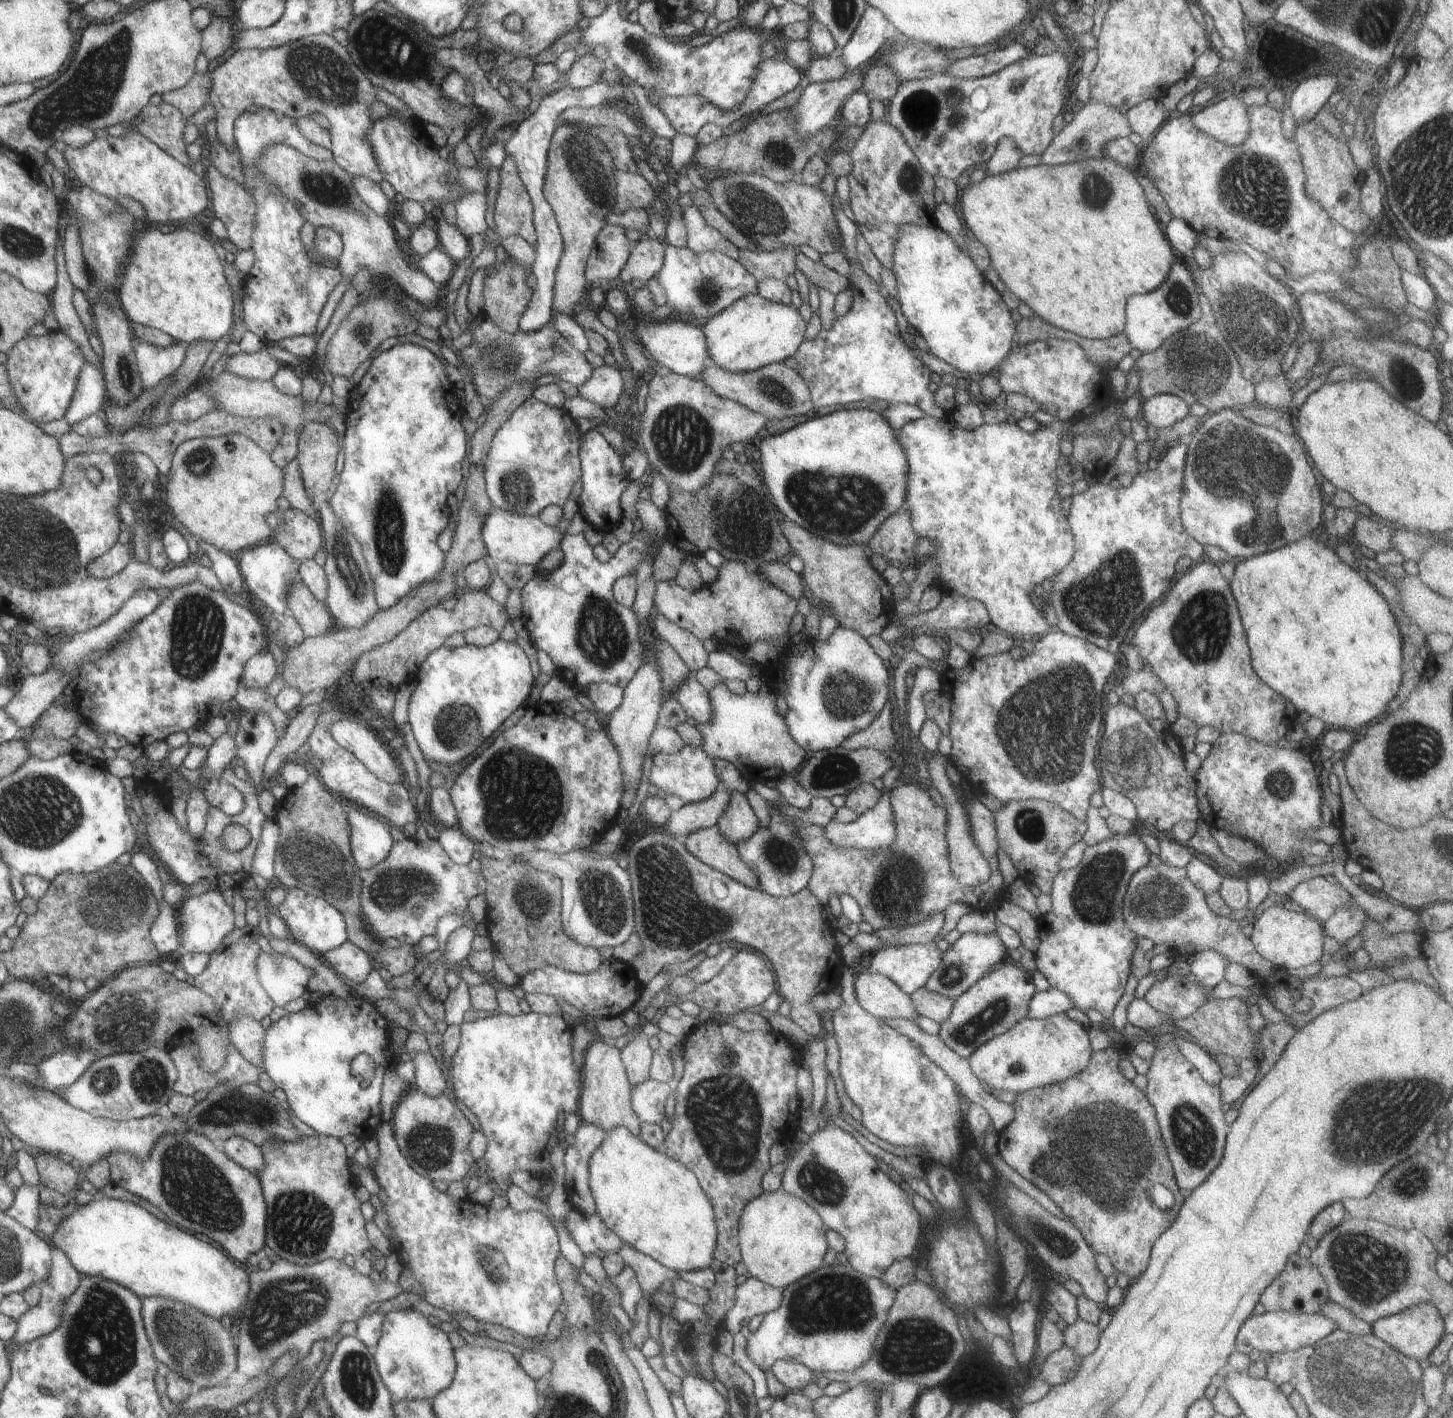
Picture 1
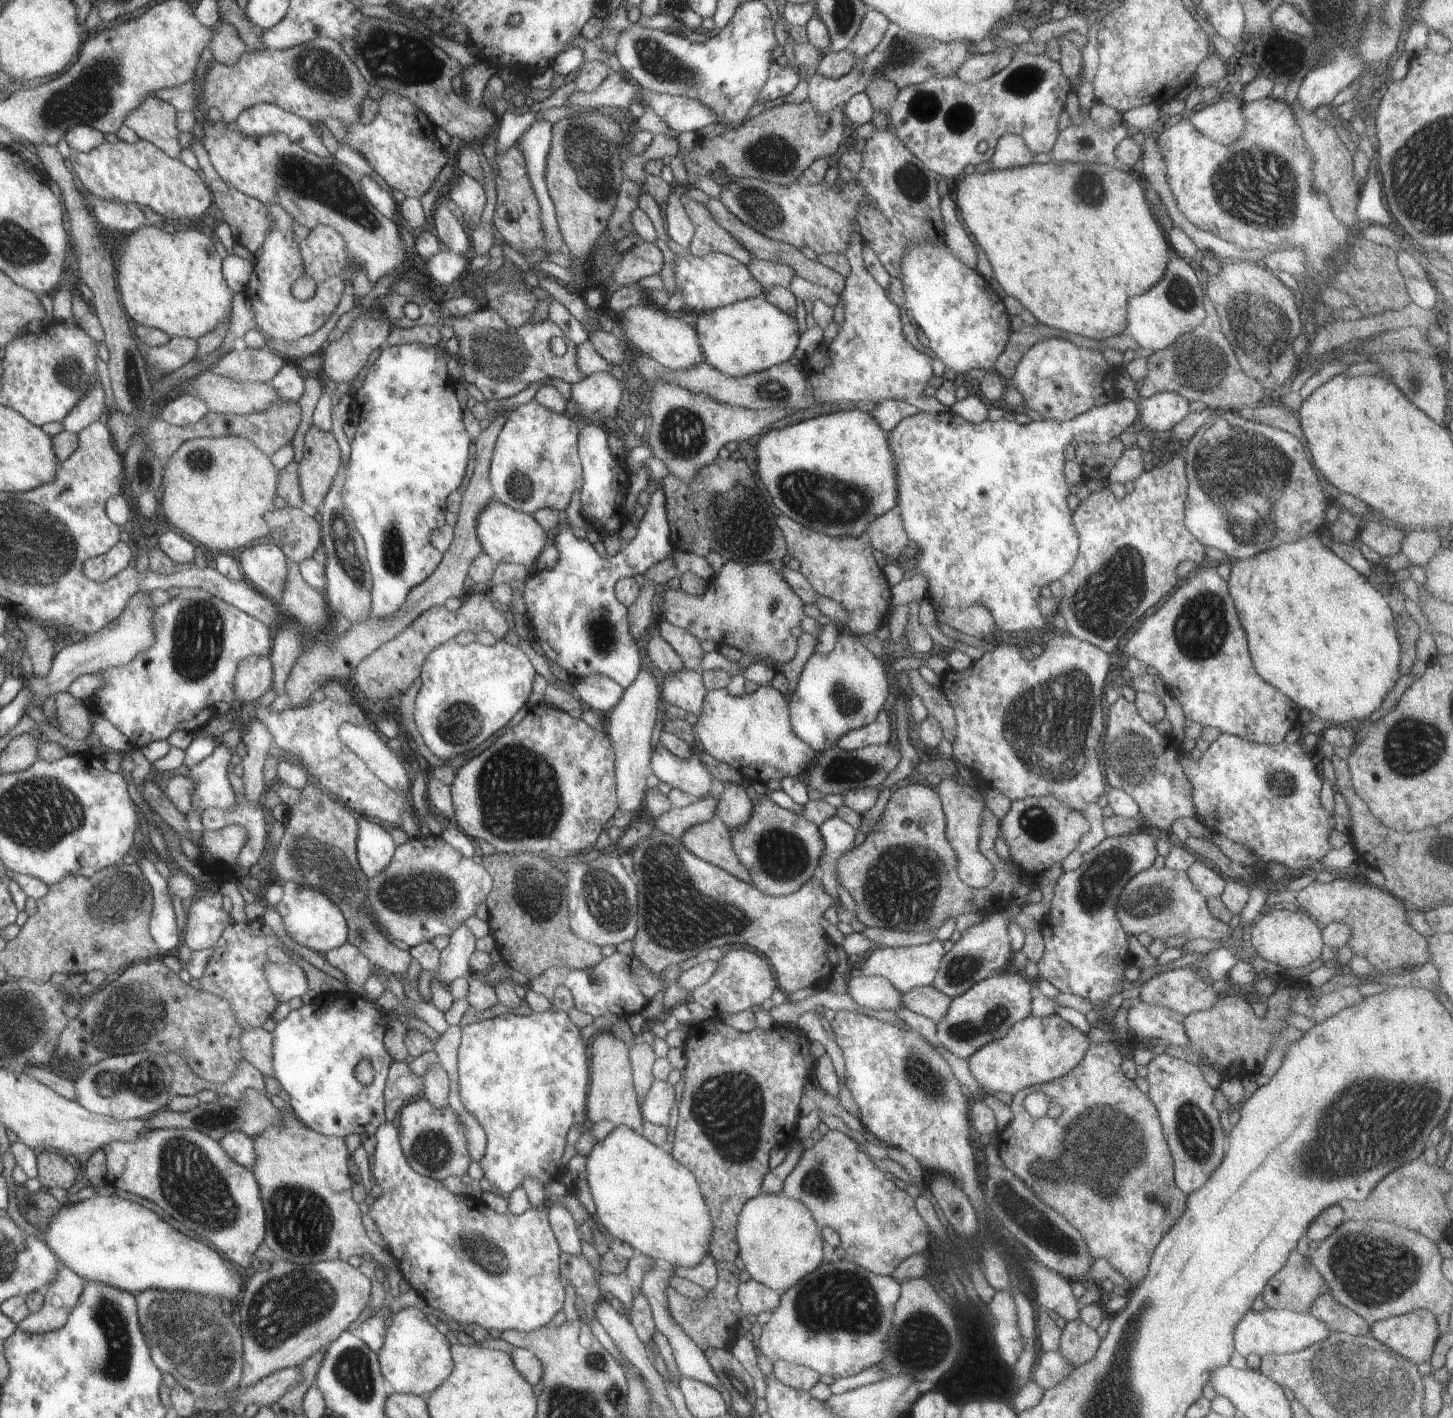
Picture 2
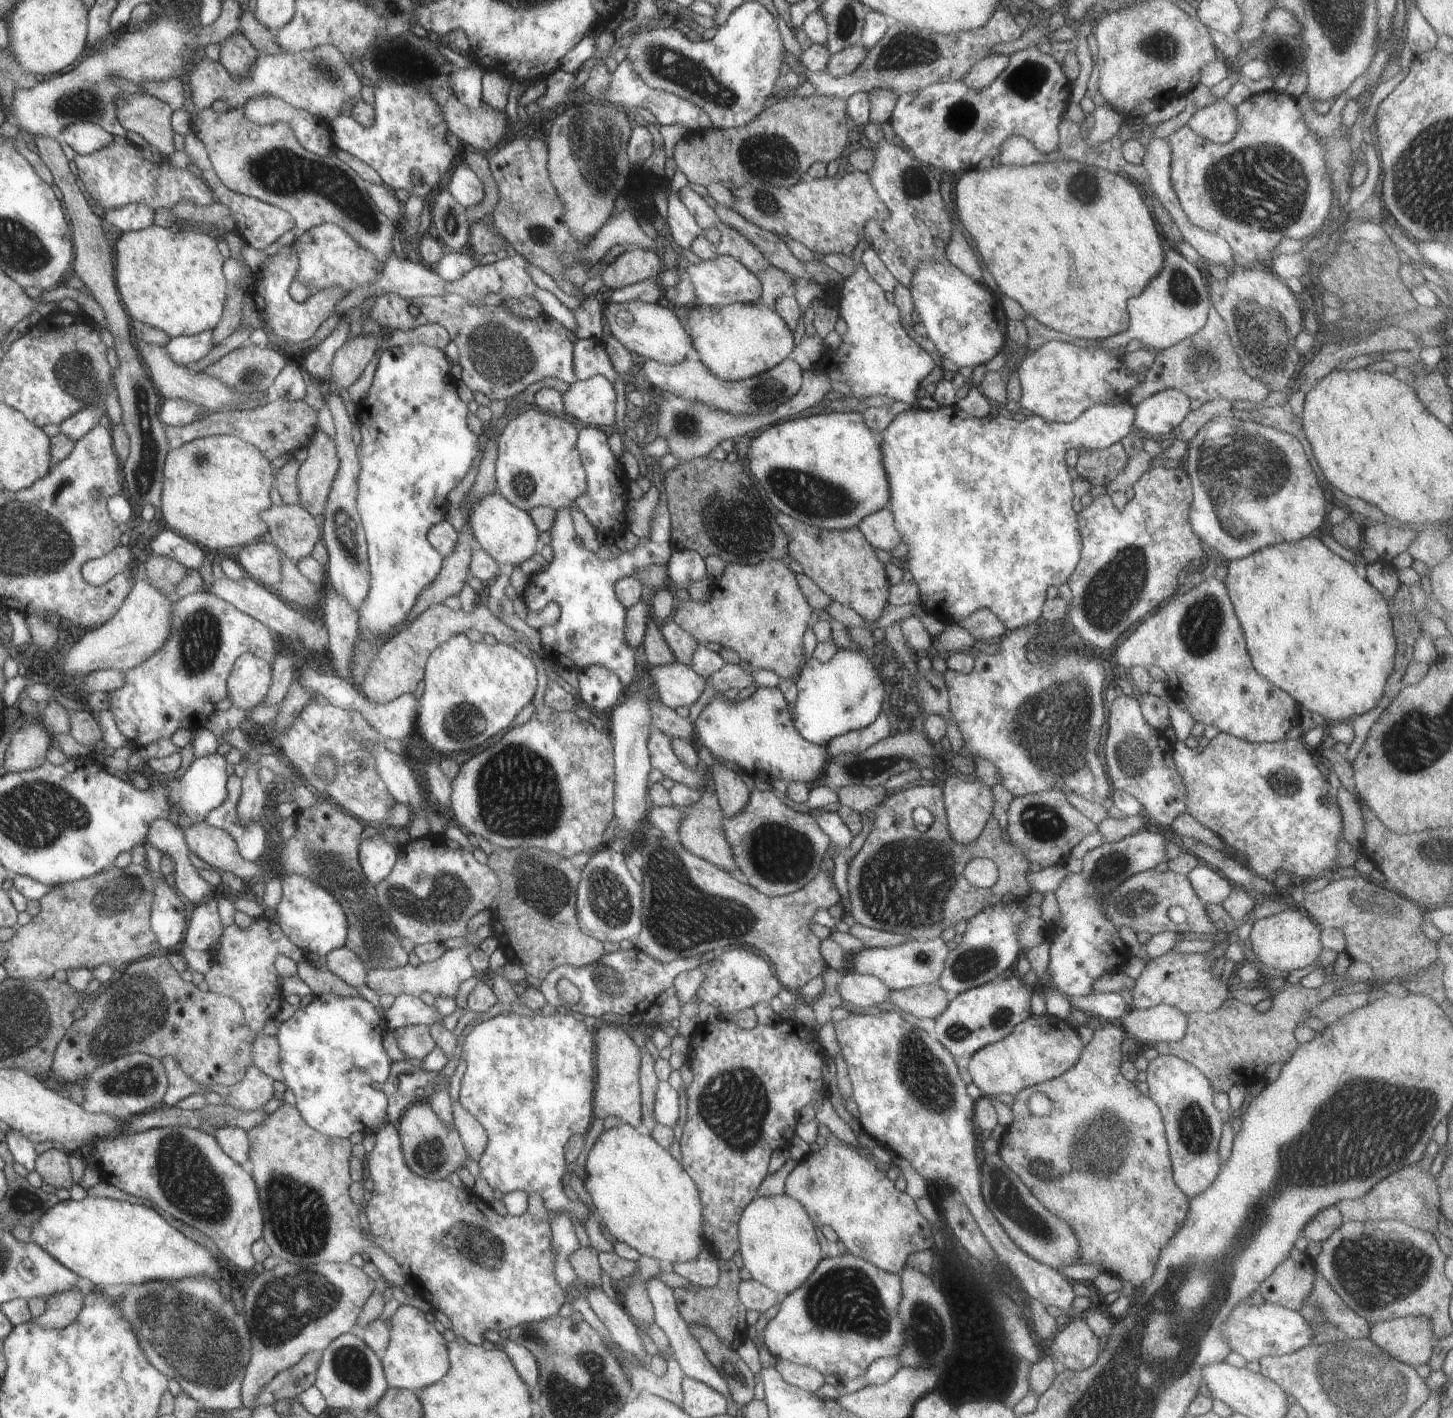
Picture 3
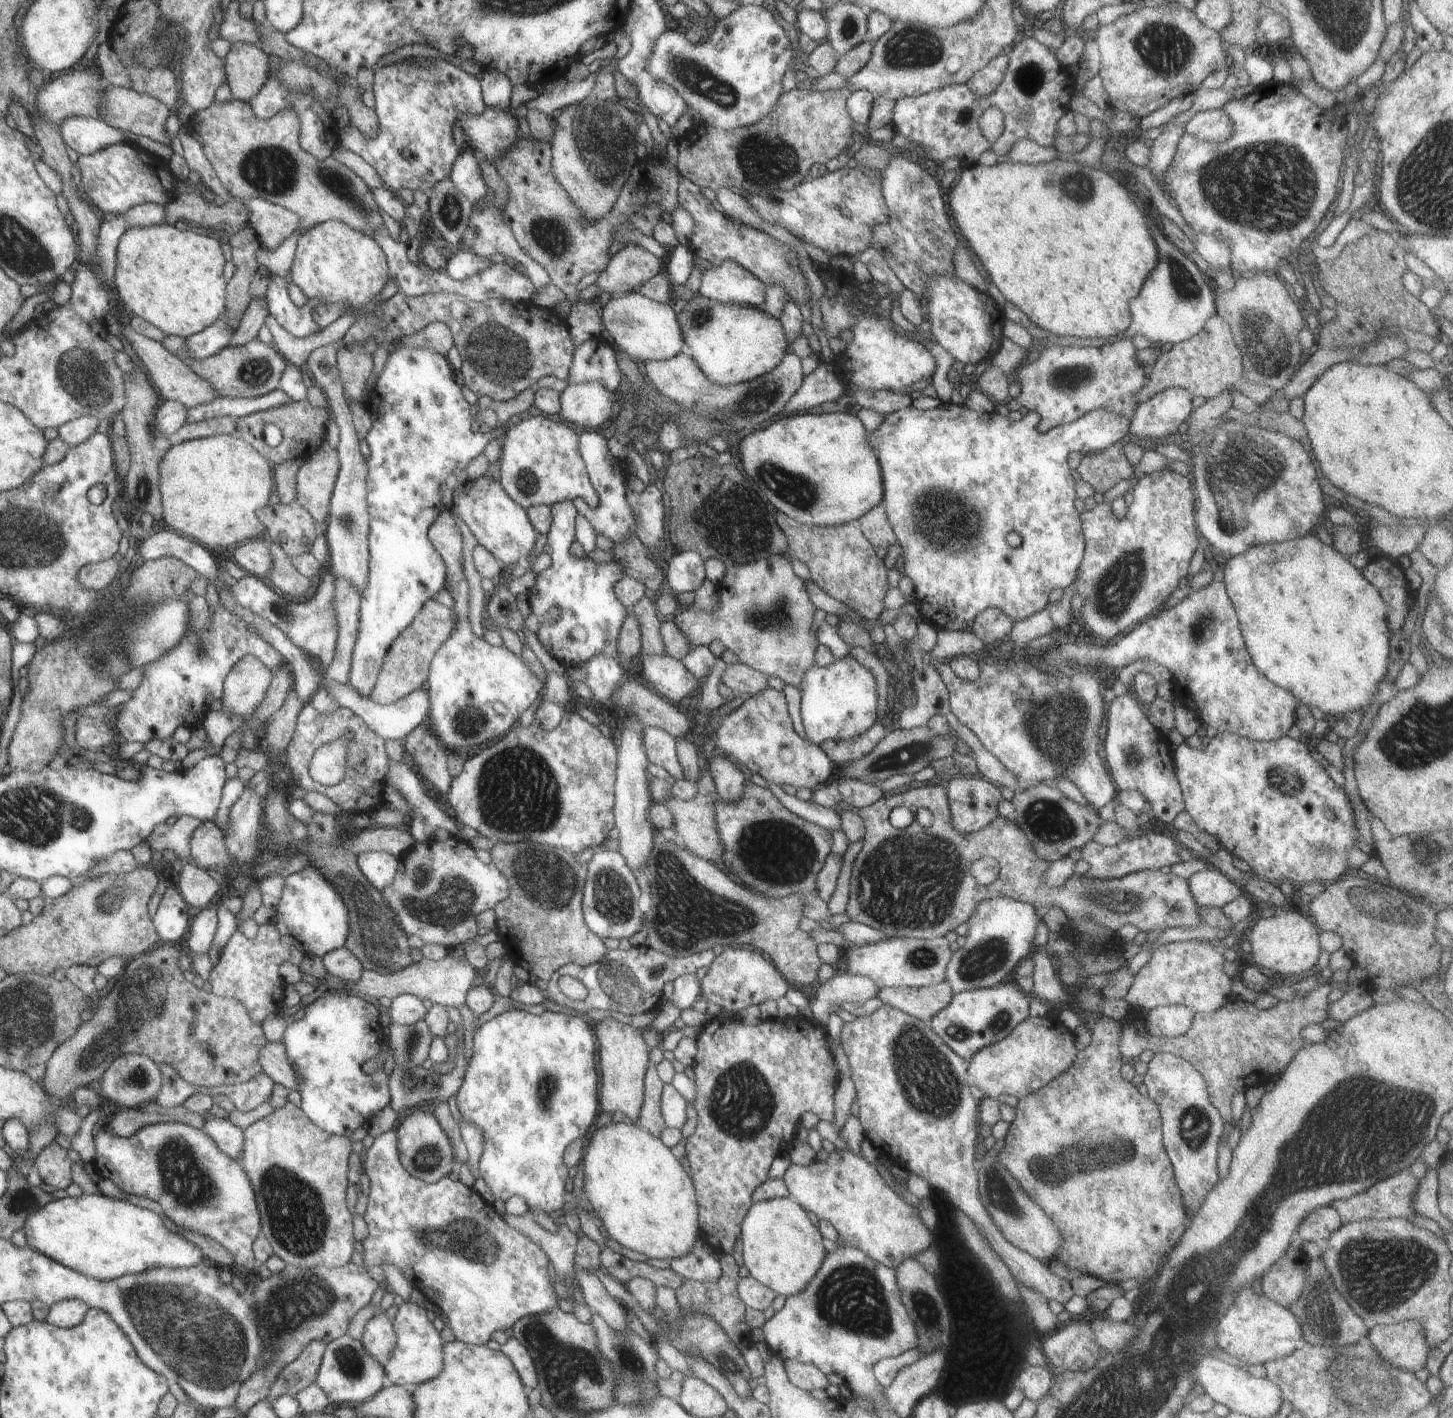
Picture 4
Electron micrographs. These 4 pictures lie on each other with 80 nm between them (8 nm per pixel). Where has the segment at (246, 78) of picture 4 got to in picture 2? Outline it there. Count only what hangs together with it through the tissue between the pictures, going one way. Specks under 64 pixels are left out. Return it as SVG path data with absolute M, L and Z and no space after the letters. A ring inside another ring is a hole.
M222 22L218 23L209 48L216 63L229 67L236 65L240 58L250 50L239 31L231 24L222 24Z

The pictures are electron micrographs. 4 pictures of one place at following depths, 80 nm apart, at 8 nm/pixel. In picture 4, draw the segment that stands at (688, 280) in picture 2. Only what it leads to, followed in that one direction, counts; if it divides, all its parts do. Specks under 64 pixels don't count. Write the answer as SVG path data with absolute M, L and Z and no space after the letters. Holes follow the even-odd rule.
M724 261L703 274L699 294L728 304L764 310L767 286L749 270L734 261Z

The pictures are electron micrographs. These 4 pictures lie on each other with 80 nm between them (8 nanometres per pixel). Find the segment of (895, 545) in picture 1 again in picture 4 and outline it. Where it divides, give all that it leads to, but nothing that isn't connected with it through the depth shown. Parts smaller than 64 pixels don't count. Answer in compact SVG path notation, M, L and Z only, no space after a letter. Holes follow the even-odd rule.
M881 504L872 507L857 521L861 524L864 536L873 547L880 546L880 548L888 549L897 542L893 528L888 522L885 508Z

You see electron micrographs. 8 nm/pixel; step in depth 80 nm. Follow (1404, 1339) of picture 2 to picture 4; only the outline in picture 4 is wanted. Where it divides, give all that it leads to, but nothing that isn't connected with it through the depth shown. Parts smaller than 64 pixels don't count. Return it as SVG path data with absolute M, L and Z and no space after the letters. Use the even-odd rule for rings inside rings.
M1416 1321L1374 1326L1366 1338L1379 1358L1397 1369L1415 1373L1425 1367L1430 1348L1423 1328Z

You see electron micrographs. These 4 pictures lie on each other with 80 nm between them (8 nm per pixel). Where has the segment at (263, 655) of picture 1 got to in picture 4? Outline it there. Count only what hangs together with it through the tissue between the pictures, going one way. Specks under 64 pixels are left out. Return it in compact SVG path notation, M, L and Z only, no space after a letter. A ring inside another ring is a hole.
M248 655L228 673L223 686L222 710L229 715L250 717L264 700L274 672Z

